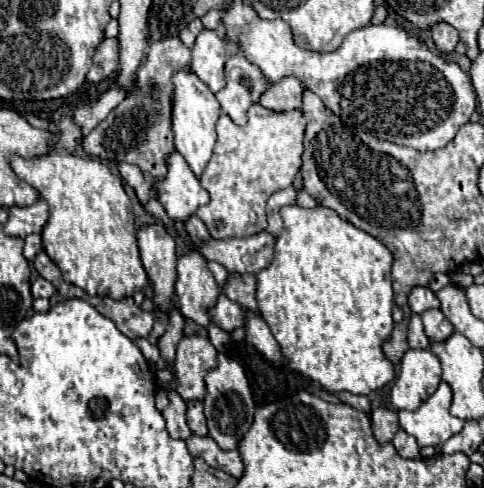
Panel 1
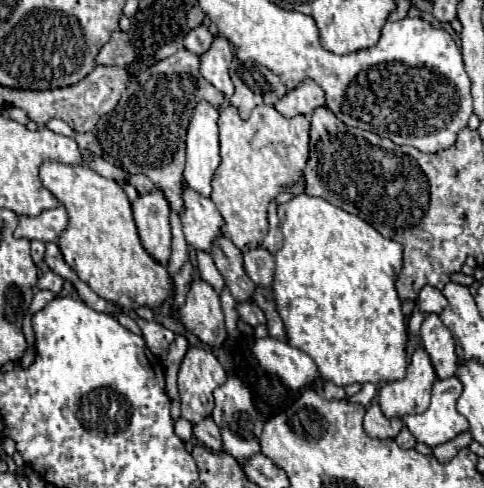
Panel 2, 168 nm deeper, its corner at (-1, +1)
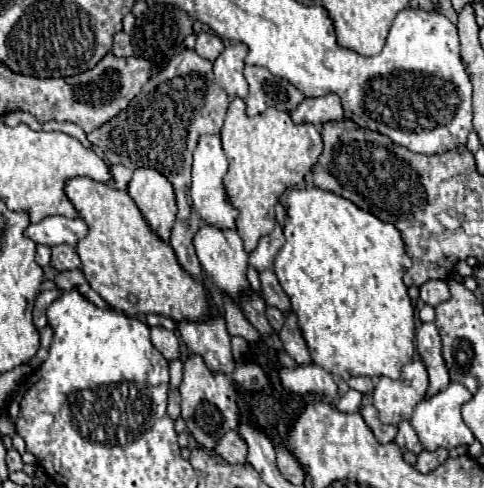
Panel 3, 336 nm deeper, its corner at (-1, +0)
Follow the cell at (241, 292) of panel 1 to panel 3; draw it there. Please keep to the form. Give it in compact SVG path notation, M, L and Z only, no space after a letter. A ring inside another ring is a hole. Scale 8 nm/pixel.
M291 311L287 313L287 321L283 325L283 329L279 331L279 337L285 345L285 351L299 363L299 365L309 365L313 363L311 361L311 355L309 355L309 349L307 349L307 343L303 339L303 333L297 325L297 315Z

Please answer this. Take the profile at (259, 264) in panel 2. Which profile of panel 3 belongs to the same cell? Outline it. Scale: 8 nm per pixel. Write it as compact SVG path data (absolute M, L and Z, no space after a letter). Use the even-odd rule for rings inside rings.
M261 271L259 277L261 277L261 287L263 287L263 299L265 299L265 303L271 305L271 307L281 309L283 313L291 311L291 301L287 297L287 293L281 289L275 273L273 271Z

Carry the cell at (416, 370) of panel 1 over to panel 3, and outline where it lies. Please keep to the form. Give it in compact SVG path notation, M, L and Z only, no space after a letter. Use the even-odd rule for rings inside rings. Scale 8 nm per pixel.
M411 361L401 369L399 379L379 377L373 389L373 405L383 423L399 425L407 421L415 405L425 397L429 379L423 361Z

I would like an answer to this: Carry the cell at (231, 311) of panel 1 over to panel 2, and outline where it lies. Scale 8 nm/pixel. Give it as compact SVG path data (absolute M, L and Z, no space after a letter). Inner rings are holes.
M239 302L237 304L237 314L239 318L249 324L249 326L259 326L265 324L265 314L253 304L253 302Z

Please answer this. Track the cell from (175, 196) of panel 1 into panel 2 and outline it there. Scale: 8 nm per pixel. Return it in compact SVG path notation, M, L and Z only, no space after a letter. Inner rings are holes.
M183 184L183 212L181 212L181 224L185 232L185 240L195 250L209 250L213 246L213 238L221 234L223 218L217 212L211 198L205 198L191 190L187 184Z

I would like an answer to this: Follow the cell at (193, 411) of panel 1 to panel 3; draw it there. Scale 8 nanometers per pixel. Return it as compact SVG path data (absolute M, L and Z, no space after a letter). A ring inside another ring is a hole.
M225 433L225 437L217 443L215 453L219 453L225 461L237 465L237 463L247 463L247 443L239 433Z

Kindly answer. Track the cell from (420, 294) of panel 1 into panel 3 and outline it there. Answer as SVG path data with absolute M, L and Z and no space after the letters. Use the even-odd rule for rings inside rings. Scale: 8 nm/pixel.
M431 279L431 281L427 281L427 283L421 285L421 299L427 305L433 305L435 307L435 305L447 301L449 297L451 297L449 285L443 279Z

